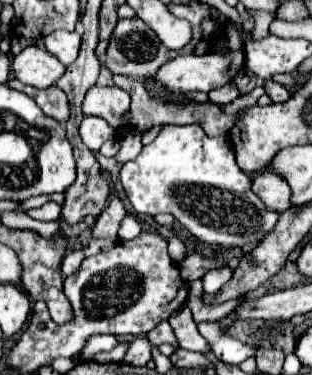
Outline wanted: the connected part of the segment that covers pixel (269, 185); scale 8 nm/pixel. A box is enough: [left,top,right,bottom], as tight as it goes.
[252,173,290,213]

